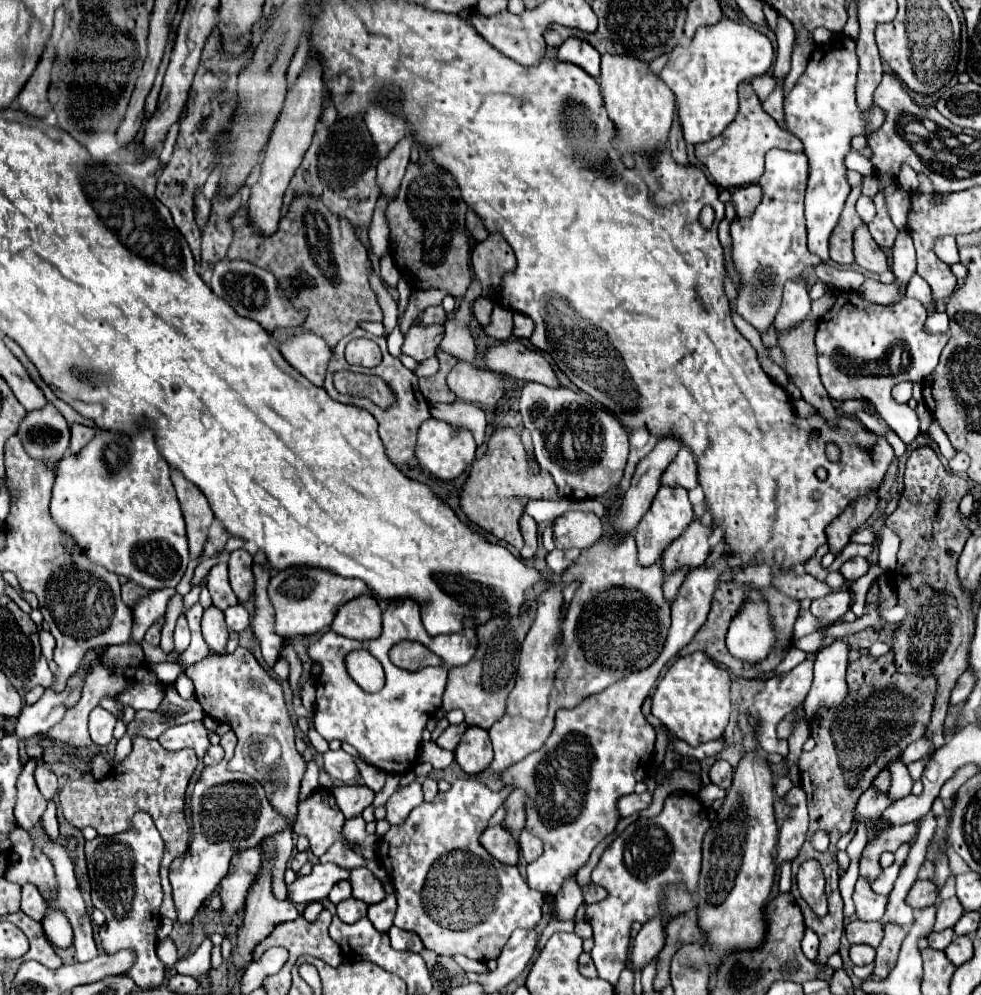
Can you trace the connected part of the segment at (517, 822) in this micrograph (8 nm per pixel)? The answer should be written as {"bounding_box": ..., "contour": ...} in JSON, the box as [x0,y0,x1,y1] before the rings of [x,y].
{"bounding_box":[504,789,524,831],"contour":[[[514,789],[512,795],[506,799],[504,803],[506,807],[506,819],[504,819],[504,827],[506,829],[512,829],[512,831],[520,831],[524,827],[524,791],[520,789]]]}

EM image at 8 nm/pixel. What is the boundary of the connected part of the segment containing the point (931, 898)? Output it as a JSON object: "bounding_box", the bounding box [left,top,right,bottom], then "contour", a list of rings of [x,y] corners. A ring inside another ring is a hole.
{"bounding_box":[906,881,936,909],"contour":[[[916,881],[912,885],[912,889],[908,891],[908,897],[906,897],[906,903],[912,907],[912,909],[922,909],[922,907],[928,907],[932,903],[936,903],[936,885],[932,881]]]}

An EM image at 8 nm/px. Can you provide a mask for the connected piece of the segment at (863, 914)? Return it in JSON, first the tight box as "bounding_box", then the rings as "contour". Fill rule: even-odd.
{"bounding_box":[852,877,888,921],"contour":[[[858,877],[852,899],[856,903],[856,915],[862,921],[880,921],[888,903],[884,895],[876,895],[870,889],[870,883],[866,877]]]}

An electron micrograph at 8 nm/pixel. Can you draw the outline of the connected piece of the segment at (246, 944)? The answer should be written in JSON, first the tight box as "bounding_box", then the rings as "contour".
{"bounding_box":[232,867,298,969],"contour":[[[262,867],[260,869],[261,875],[258,877],[258,881],[250,887],[248,891],[248,897],[246,897],[246,905],[244,905],[244,919],[242,919],[242,925],[236,933],[236,947],[232,951],[232,965],[238,967],[238,969],[246,969],[252,961],[252,951],[256,949],[256,945],[260,941],[264,941],[268,935],[272,935],[272,931],[280,925],[280,923],[286,923],[286,921],[292,921],[298,917],[298,909],[286,899],[286,901],[280,901],[272,895],[272,871],[270,867]]]}

